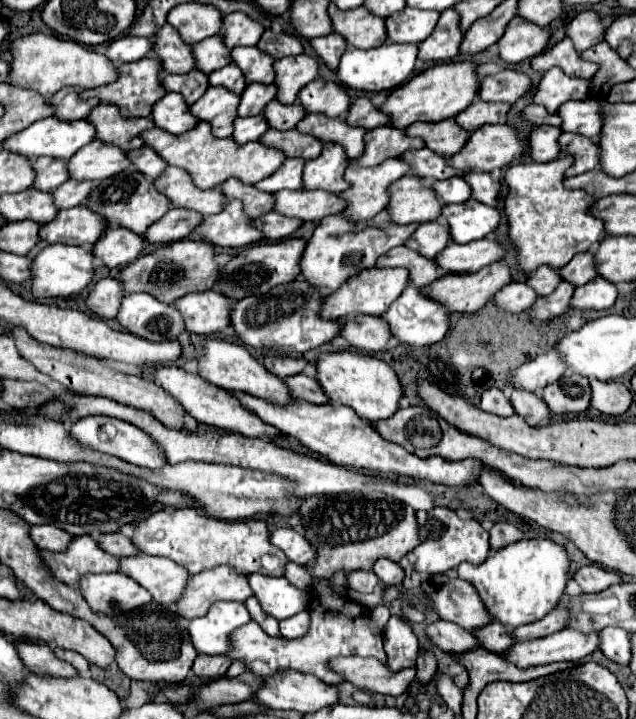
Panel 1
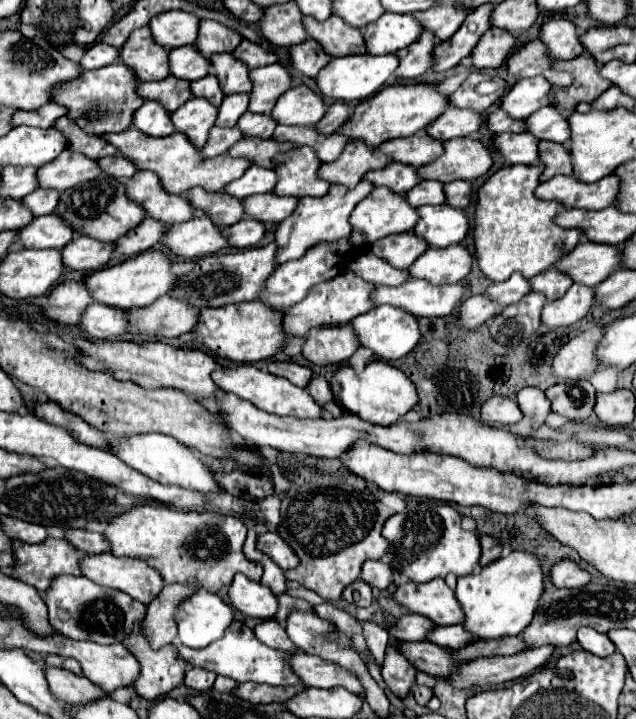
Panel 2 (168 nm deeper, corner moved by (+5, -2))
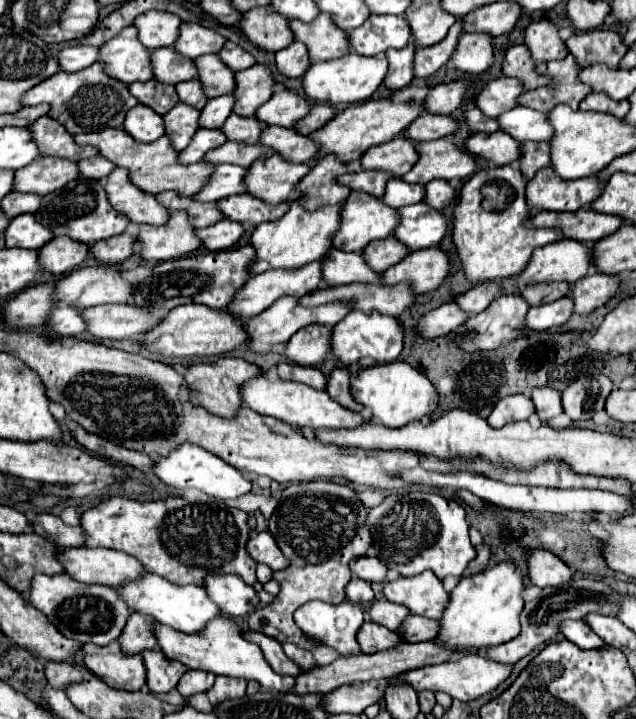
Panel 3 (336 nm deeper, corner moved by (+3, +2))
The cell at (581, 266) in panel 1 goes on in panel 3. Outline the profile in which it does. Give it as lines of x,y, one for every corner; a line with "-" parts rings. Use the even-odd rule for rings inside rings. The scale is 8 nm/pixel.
538,282
538,284
530,284
526,286
526,290
522,292
522,296
528,300
530,306
540,306
540,304
548,304
554,302
562,296
568,294
568,284
566,282

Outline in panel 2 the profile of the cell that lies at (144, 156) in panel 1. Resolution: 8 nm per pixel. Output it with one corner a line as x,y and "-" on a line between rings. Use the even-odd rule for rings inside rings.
120,156
100,158
98,166
104,174
108,174
112,178
130,178
136,170
136,166
132,166
132,162
126,162
126,158
120,158

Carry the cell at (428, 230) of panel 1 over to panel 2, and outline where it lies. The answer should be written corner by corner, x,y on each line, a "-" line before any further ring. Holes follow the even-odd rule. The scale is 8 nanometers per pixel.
404,232
376,240
370,246
370,250
378,258
386,260
390,266
396,266
398,270
406,270
426,250
426,246
424,242
420,242
420,238
412,238
412,232

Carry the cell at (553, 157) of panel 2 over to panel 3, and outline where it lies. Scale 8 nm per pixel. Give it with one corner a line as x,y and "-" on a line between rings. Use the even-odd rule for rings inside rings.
524,142
522,158
518,162
522,174
530,180
534,174
550,164
550,144
548,142

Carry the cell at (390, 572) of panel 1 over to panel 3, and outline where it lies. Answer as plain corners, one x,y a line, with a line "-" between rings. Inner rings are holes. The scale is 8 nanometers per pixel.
362,556
350,562
350,570
354,576
366,580
366,582
384,582
386,580
386,572
388,568
378,560
378,558
370,558
370,556

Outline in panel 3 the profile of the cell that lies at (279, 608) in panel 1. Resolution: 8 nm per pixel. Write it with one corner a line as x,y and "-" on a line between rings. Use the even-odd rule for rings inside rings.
208,574
204,586
212,602
220,606
220,612
230,618
252,614
260,604
256,590
236,574

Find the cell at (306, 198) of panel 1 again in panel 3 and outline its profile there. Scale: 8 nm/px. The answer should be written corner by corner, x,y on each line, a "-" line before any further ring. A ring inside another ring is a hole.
238,194
238,196
230,196
230,198
222,198
218,202
218,206
226,218
242,222
242,224
250,222
250,226
258,226
260,222
278,220
290,208
288,202
268,204
260,198
252,198
250,194

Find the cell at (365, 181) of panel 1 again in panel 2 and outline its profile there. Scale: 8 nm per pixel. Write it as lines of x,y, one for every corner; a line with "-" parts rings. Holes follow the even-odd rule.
360,182
356,188
346,190
344,186
330,186
328,194
320,198
298,198
298,206
284,222
280,222
274,230
274,242
276,242
276,264
284,264
296,258
302,258
312,246
320,242
336,242
340,238
348,238
352,232
352,226
348,222
350,212
354,206
368,196
372,190
370,182

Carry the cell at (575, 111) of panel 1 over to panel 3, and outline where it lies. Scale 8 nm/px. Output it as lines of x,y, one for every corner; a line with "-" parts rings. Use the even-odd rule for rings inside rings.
516,106
514,110
508,110
498,118
498,122
500,128
518,142
550,140
554,132
550,130
550,120
544,112
530,110
528,106

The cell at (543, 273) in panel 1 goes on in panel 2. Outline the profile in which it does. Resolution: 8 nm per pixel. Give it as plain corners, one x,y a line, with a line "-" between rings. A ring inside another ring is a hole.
512,274
508,280
492,284
486,290
486,296
502,306
508,306
510,302
518,302
526,294
528,294
528,280
524,280
522,274

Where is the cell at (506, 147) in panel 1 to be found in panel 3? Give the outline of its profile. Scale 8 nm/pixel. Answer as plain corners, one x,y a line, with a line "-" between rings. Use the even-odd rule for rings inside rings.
438,138
430,142
418,142
418,162
410,172
402,176
404,182
426,184
434,178
454,180
454,178
470,178
476,170
476,158
458,148
452,138

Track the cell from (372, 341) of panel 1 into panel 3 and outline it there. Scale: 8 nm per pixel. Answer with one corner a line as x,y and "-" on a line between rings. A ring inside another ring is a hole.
310,324
298,330
286,344
284,354
290,362
300,366
316,366
326,360
330,352
330,326

